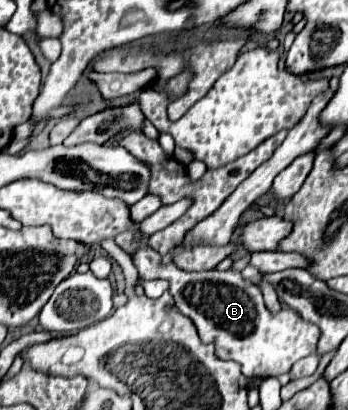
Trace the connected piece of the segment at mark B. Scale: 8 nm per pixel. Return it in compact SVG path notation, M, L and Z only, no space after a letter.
M140 244L134 254L134 266L144 280L164 278L170 282L170 294L178 310L188 316L198 328L202 342L212 342L216 354L222 360L234 360L240 364L246 378L270 378L290 372L294 362L314 354L318 344L318 326L306 322L296 310L282 308L272 314L266 310L262 292L250 280L244 282L242 274L236 270L220 272L186 272L178 270L174 264L162 264L162 256L146 244Z

